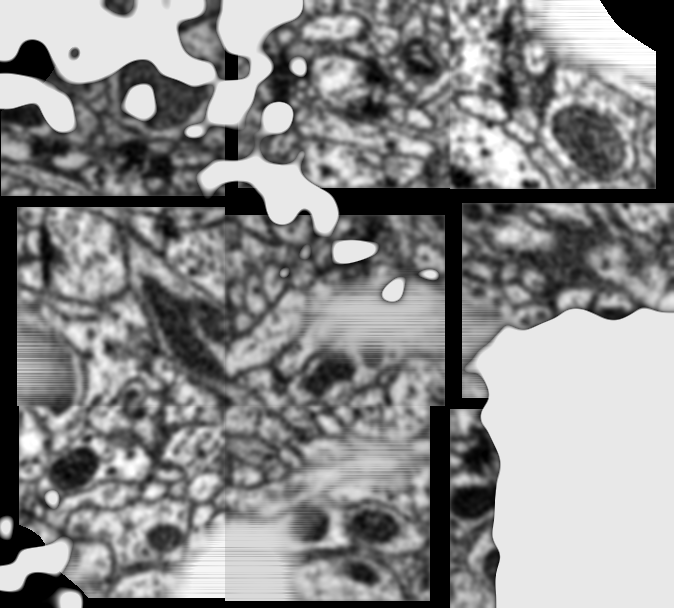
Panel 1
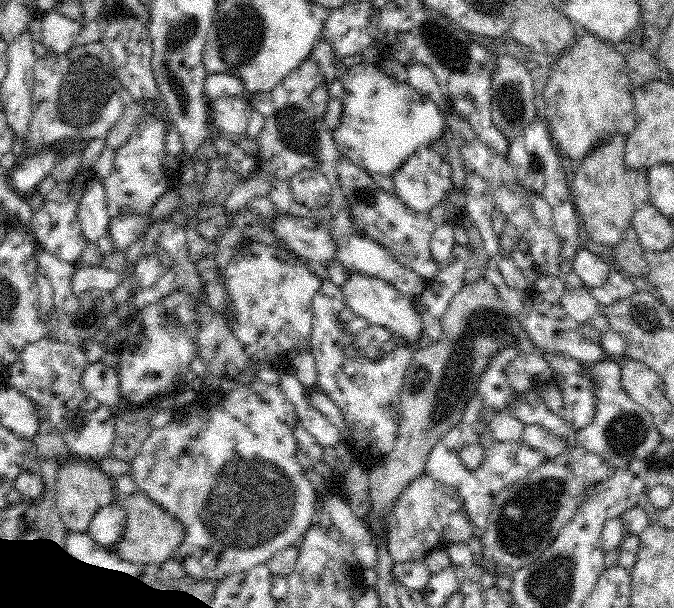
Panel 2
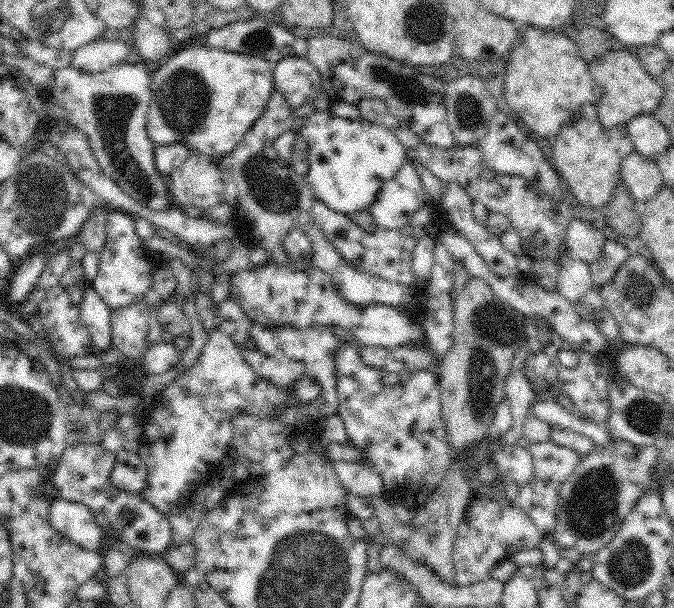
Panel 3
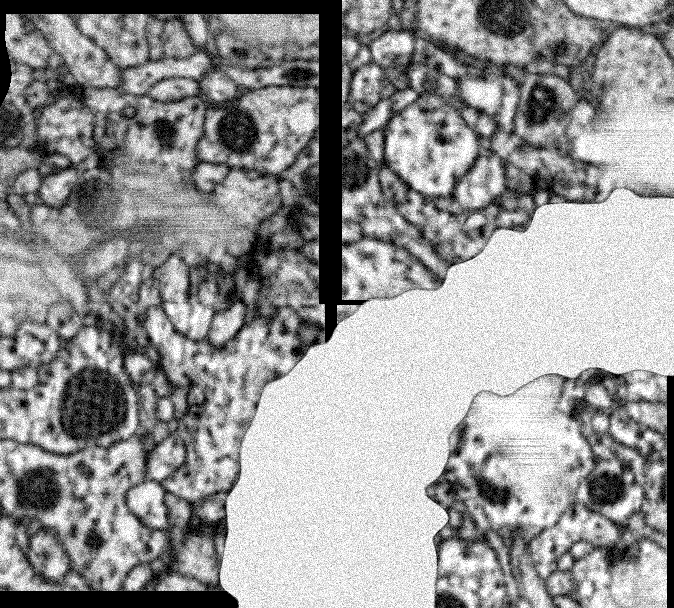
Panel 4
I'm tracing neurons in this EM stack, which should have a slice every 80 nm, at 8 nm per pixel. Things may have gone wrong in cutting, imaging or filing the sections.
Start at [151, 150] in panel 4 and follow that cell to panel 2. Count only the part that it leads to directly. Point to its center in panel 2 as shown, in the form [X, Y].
[180, 19]

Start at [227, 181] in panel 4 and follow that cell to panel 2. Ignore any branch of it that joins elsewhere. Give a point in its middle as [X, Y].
[232, 115]

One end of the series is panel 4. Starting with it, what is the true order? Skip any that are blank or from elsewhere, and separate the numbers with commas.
4, 3, 2, 1

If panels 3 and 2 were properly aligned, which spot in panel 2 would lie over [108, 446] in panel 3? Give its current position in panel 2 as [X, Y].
[76, 348]

